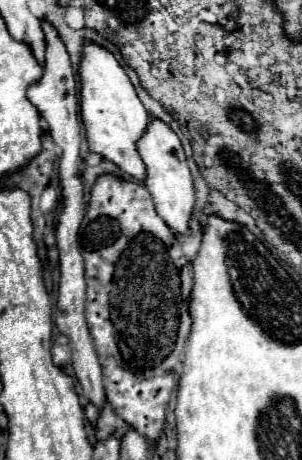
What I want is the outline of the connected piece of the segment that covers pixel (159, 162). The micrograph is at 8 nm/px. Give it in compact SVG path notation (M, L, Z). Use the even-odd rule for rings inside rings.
M151 117L149 127L145 129L145 135L141 135L141 139L137 141L137 151L139 151L139 155L147 167L145 187L155 201L157 213L163 217L163 221L169 227L177 229L179 233L189 233L187 223L191 219L191 211L193 211L193 203L195 203L195 191L193 191L193 177L189 173L187 159L185 159L179 137L173 133L173 129L165 121Z

